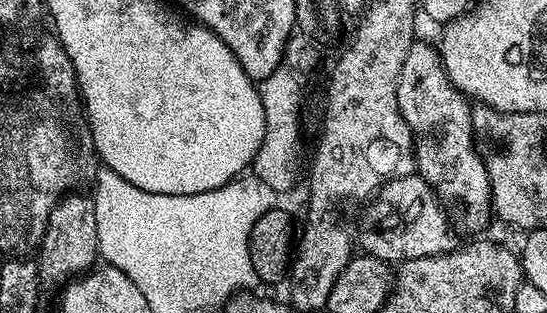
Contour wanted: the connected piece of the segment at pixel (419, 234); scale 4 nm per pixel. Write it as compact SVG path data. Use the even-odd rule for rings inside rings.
M418 174L389 181L364 207L368 208L363 212L362 251L386 262L402 262L452 251L456 247L455 236L442 206L435 189Z

